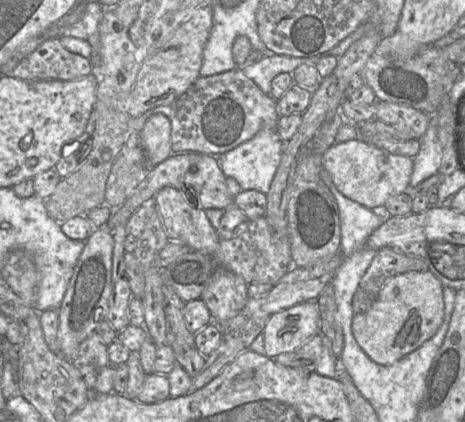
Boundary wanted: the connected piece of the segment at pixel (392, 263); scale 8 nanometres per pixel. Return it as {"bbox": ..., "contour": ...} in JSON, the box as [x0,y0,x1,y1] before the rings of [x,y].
{"bbox":[353,248,428,314],"contour":[[[392,248],[377,250],[353,295],[354,314],[366,312],[376,300],[382,286],[391,277],[410,271],[425,270],[428,270],[427,264],[419,257]]]}

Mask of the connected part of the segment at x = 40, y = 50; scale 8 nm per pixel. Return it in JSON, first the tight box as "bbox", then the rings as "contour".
{"bbox":[9,38,93,81],"contour":[[[59,38],[45,40],[22,59],[9,76],[26,80],[71,81],[93,73],[93,64],[79,54],[67,50]]]}

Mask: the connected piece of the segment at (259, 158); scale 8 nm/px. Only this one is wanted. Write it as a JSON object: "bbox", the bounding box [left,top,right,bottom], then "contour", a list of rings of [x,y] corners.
{"bbox":[216,127,284,194],"contour":[[[264,127],[250,140],[216,157],[224,175],[235,178],[242,190],[258,190],[267,194],[279,167],[284,144],[276,128]]]}

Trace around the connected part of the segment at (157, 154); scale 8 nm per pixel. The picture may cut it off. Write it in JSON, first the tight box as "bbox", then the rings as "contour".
{"bbox":[140,115,171,167],"contour":[[[152,115],[140,135],[150,166],[155,167],[171,156],[171,123],[166,116]]]}

